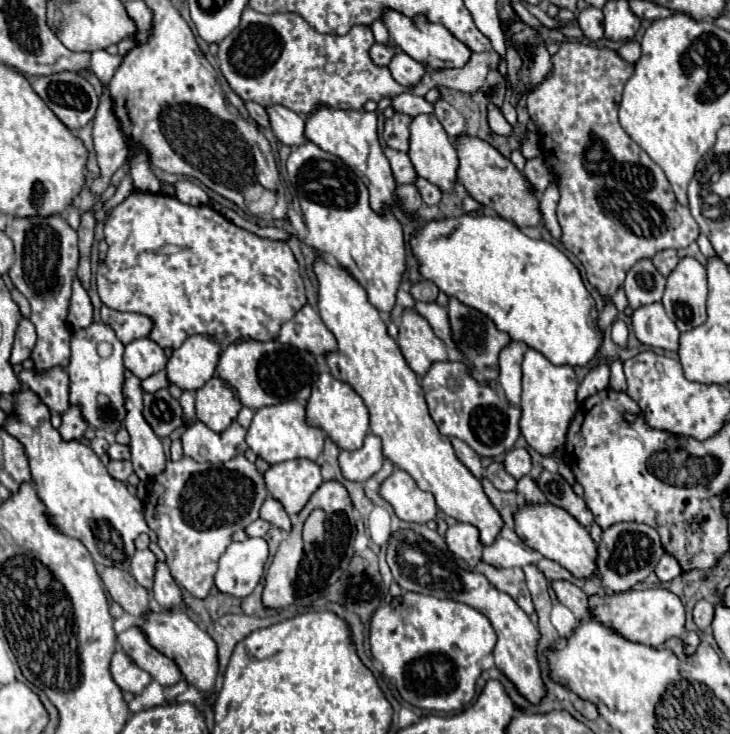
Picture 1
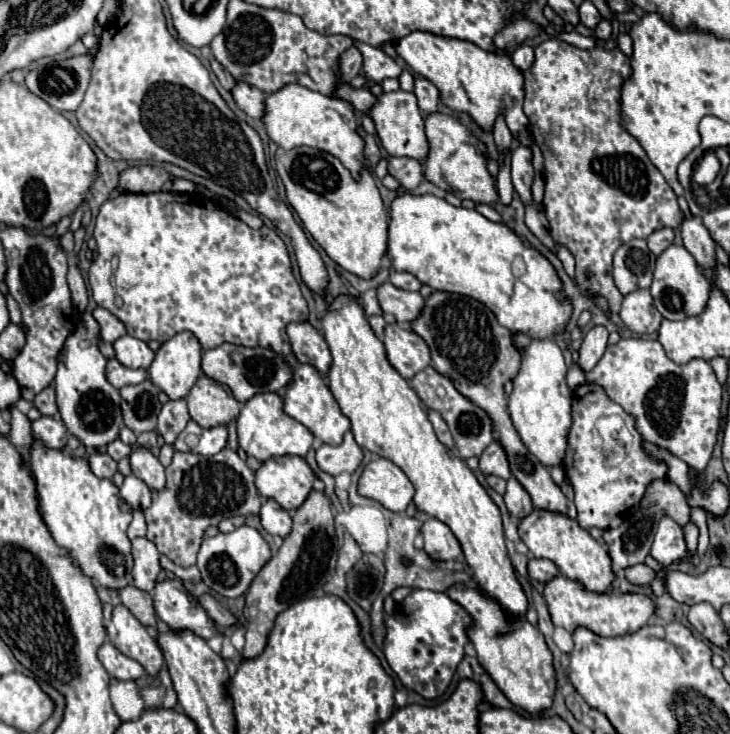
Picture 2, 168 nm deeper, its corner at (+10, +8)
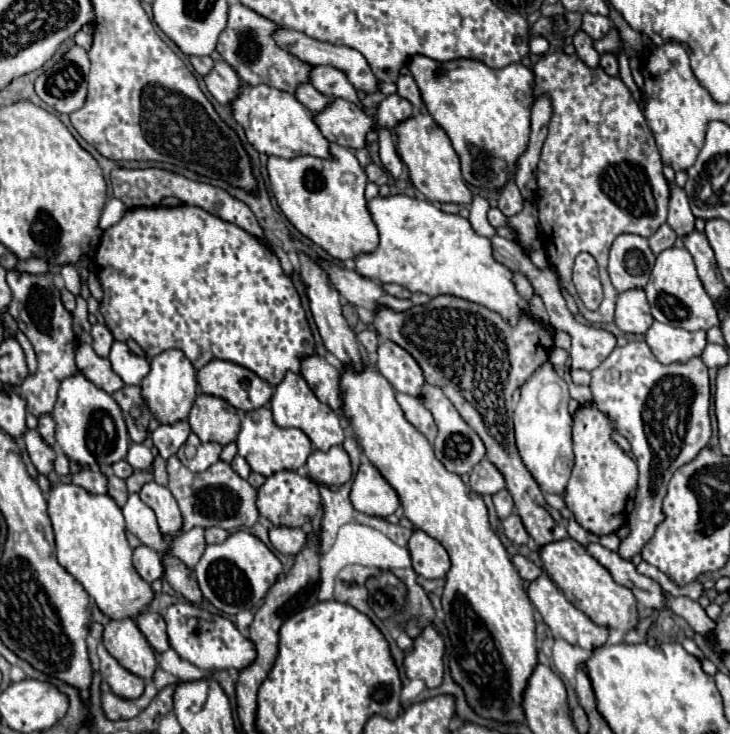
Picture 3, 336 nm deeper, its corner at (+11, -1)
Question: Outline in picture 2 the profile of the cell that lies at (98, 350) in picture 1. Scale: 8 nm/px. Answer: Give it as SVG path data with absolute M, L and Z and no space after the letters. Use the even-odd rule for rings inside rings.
M90 313L82 315L82 325L66 339L64 349L60 351L58 357L58 371L54 379L54 389L56 389L56 403L58 403L58 413L60 419L64 421L66 429L70 435L80 439L84 447L106 447L106 443L112 443L118 437L118 431L124 427L122 421L122 411L120 411L120 391L112 387L106 379L106 357L98 351L96 339L98 339L98 323Z

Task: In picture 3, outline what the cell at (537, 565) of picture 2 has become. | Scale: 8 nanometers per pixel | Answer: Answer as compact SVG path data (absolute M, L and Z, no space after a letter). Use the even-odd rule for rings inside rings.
M513 556L513 564L515 564L515 568L517 568L517 572L519 572L519 576L523 578L523 580L527 580L527 582L533 582L533 580L537 580L539 576L541 576L541 568L537 566L537 564L533 564L529 558L525 558L525 556Z

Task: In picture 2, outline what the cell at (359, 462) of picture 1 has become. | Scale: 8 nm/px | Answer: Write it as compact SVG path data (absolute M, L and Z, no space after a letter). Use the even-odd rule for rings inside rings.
M348 431L340 445L322 445L316 449L316 463L318 467L336 477L340 473L354 473L362 463L362 447L354 441L354 435Z

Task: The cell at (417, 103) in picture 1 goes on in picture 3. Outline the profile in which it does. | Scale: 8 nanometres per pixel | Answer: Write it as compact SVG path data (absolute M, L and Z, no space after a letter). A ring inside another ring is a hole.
M301 84L301 88L297 88L295 96L297 96L297 100L301 100L301 104L305 104L313 112L323 112L333 102L331 96L321 94L313 84Z

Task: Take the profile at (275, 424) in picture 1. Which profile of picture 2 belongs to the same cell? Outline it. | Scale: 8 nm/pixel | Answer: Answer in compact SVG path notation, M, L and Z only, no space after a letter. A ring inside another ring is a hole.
M258 393L250 401L244 403L238 415L238 443L250 455L256 457L260 463L268 461L270 457L280 455L298 455L304 457L312 447L314 435L296 419L288 417L282 409L282 399L278 393Z

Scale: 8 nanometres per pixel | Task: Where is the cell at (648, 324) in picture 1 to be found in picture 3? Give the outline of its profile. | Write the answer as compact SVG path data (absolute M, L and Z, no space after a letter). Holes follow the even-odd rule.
M629 290L619 294L615 308L615 324L627 334L645 334L653 324L649 302L643 290Z

